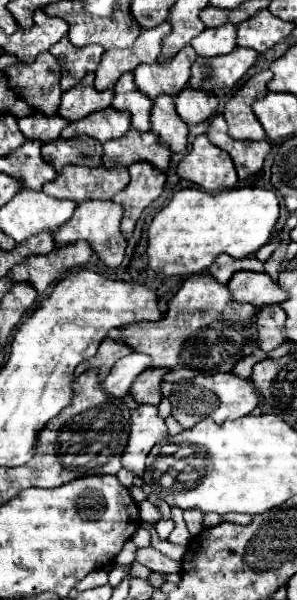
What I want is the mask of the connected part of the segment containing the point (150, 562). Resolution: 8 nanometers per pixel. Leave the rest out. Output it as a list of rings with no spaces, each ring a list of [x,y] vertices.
[[[142,547],[136,551],[136,561],[146,565],[148,569],[156,573],[178,573],[180,571],[180,561],[172,561],[170,557],[158,553],[152,547]]]

